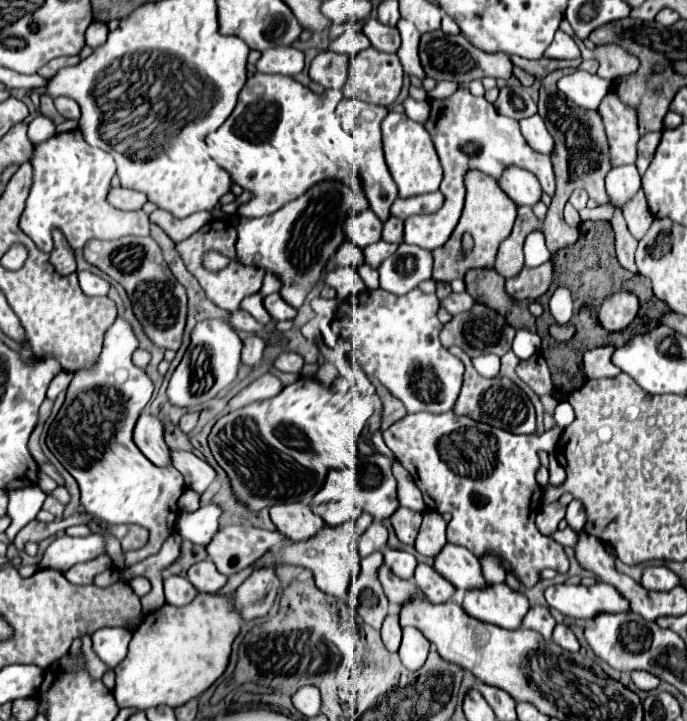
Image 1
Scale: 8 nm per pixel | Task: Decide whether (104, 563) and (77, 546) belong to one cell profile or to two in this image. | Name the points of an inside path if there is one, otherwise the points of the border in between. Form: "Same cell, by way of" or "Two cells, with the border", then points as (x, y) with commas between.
Two cells, with the border (64, 572), (67, 572), (71, 567), (73, 567), (73, 565), (78, 565), (87, 561), (92, 561), (93, 559), (98, 559), (100, 556), (108, 556)

